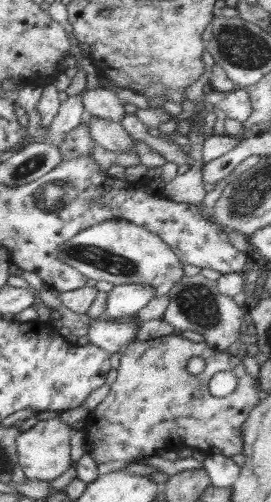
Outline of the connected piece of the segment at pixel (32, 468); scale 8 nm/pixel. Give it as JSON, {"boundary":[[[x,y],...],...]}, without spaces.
{"boundary":[[[59,416],[48,420],[39,420],[33,427],[16,438],[18,463],[25,476],[30,480],[51,482],[67,472],[73,464],[70,455],[70,438],[72,429]]]}

